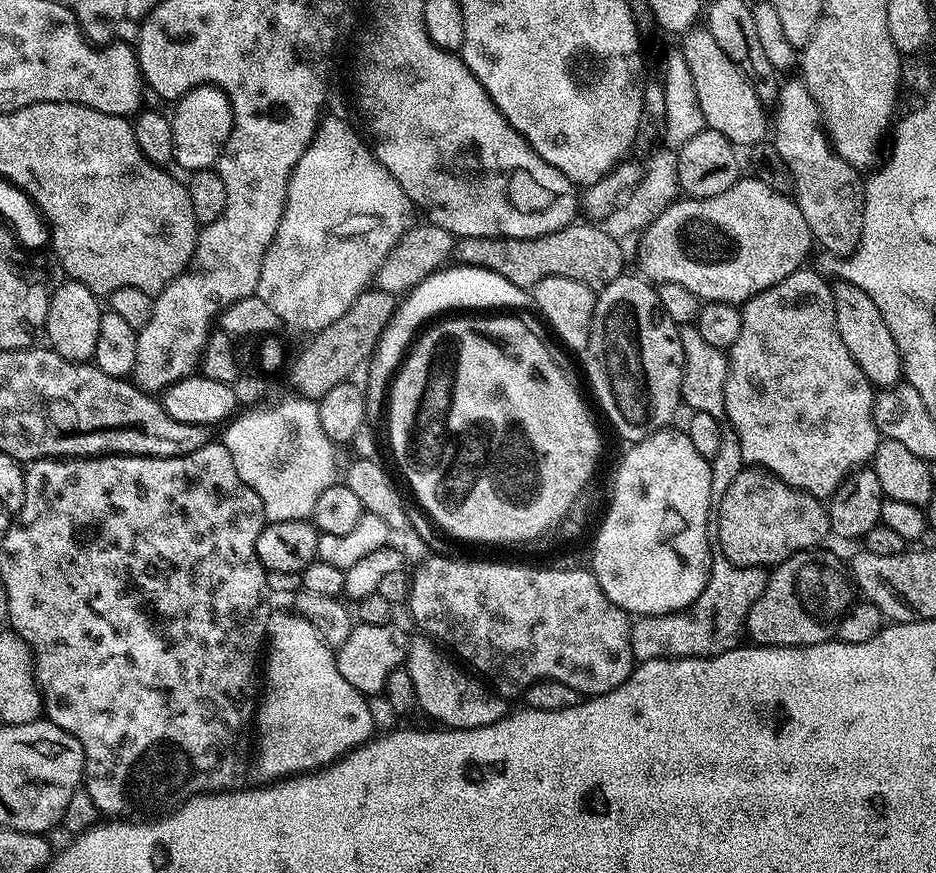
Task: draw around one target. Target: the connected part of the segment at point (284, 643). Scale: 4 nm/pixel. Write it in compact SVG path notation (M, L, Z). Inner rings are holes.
M292 610L269 611L266 648L268 677L264 684L262 680L262 695L254 717L254 768L260 771L264 779L261 781L281 782L319 772L373 739L374 725L368 700L364 693L354 690L354 686L350 686L350 682L338 674L335 651L328 647L328 643L306 618Z

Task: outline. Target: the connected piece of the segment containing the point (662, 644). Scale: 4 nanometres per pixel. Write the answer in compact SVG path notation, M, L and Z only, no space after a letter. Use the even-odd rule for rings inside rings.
M713 551L712 572L702 594L698 594L690 607L661 616L636 616L631 621L630 646L633 657L640 662L665 658L687 660L717 656L737 647L746 632L750 606L754 606L762 590L766 590L768 577L769 573L763 568L743 568L731 564L723 552Z

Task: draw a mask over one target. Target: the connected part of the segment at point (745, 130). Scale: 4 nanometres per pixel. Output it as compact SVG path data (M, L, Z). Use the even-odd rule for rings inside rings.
M697 26L689 28L683 33L682 40L684 45L679 45L678 50L686 58L686 66L690 66L690 74L694 78L694 90L698 90L698 106L702 106L702 114L707 127L713 128L718 134L722 134L729 140L731 144L737 146L751 146L761 143L765 139L764 136L770 132L770 116L764 113L766 108L765 101L758 98L756 86L752 79L748 77L747 71L743 67L740 68L735 59L726 54L726 50L722 50L722 46L718 46L718 42L714 38L714 34L708 32L707 27Z

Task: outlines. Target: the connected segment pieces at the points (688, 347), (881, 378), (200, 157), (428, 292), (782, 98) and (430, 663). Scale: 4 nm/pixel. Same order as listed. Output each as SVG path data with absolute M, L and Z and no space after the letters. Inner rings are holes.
M686 324L681 327L682 354L684 355L684 373L682 374L682 390L680 399L685 405L689 404L692 412L705 412L714 418L720 427L722 443L718 445L718 454L710 461L712 466L712 477L710 478L710 498L719 502L724 491L738 478L746 465L742 458L742 446L738 446L738 434L728 425L728 415L724 409L724 387L728 377L728 356L725 349L718 346L710 346L710 342L702 339L698 334L695 324Z
M840 280L832 284L834 298L834 318L838 322L838 334L842 334L842 342L846 342L846 350L850 350L850 358L858 362L858 370L866 374L873 389L889 390L901 383L904 363L898 350L898 342L894 342L894 334L890 334L890 326L886 326L886 318L878 314L878 306L866 290L858 290L850 282Z
M199 84L175 101L173 108L176 109L170 112L170 119L174 134L175 163L188 168L189 173L211 169L221 159L224 143L232 129L232 107L226 94L213 84Z
M467 266L452 267L445 267L434 275L427 276L419 286L413 288L397 303L396 312L390 318L382 338L376 343L376 351L372 353L370 363L367 365L367 368L369 367L368 388L366 387L366 403L364 405L367 421L375 422L374 420L383 417L386 393L389 391L394 373L399 369L414 337L433 318L439 317L441 314L452 314L457 310L520 310L516 308L529 307L532 304L531 291L514 286L514 282L506 282L506 278L502 278L502 274L494 274L490 270Z
M803 79L784 80L774 101L774 143L790 166L794 178L794 199L810 226L812 239L830 256L850 256L862 238L864 186L861 173L836 152L824 127L820 107Z
M413 639L408 645L406 669L414 682L420 712L424 711L430 719L440 723L437 725L448 730L479 730L482 726L499 724L509 715L509 701L505 697L497 694L483 679L469 674L459 663L451 664L433 641L419 639Z

